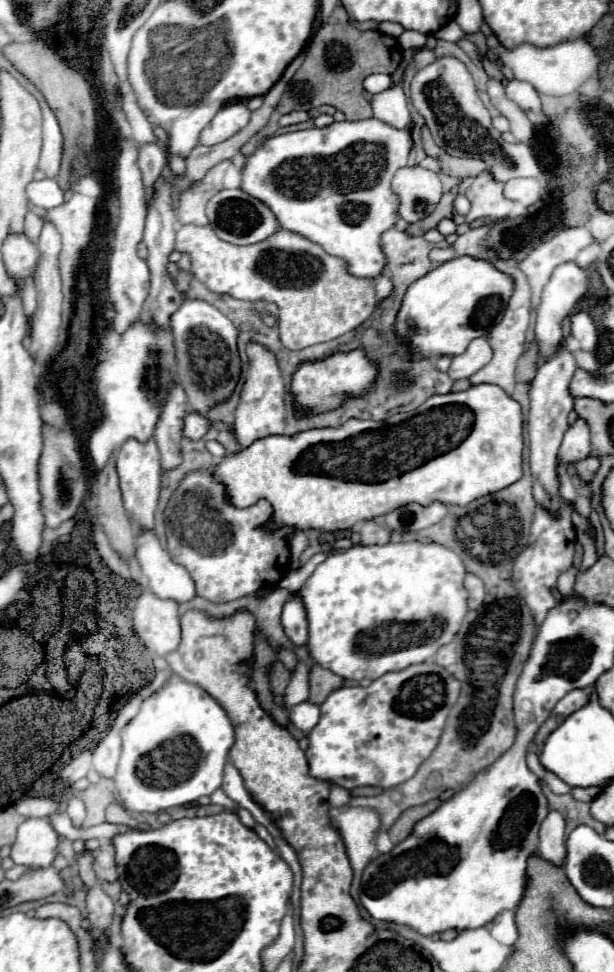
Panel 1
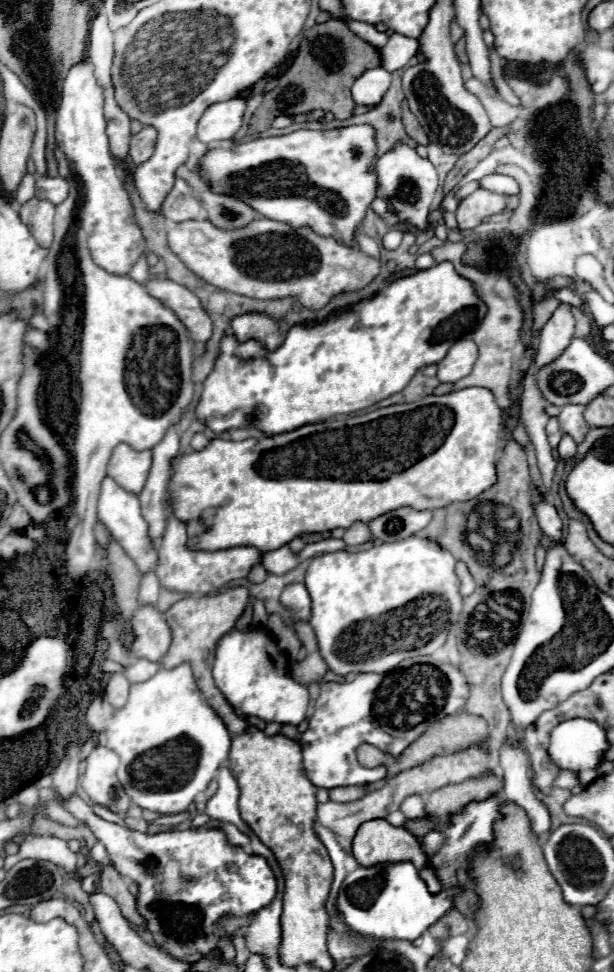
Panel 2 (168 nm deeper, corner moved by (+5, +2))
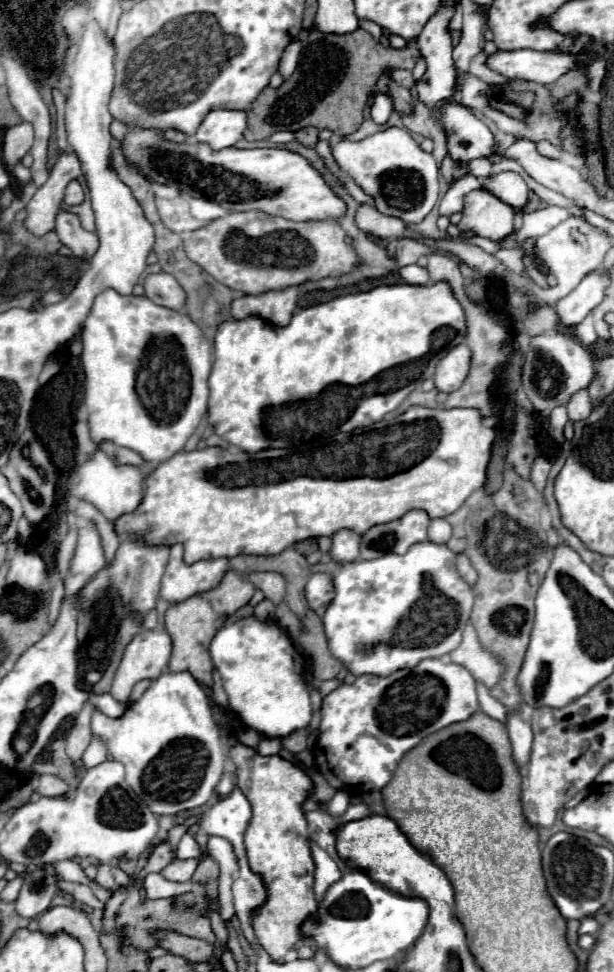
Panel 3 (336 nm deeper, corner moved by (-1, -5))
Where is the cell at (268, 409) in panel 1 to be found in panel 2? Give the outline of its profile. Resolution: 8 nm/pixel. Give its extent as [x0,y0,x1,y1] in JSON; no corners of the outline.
[232,312,280,350]

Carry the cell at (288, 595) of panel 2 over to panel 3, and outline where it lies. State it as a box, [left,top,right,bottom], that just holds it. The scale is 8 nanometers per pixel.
[306,573,330,615]

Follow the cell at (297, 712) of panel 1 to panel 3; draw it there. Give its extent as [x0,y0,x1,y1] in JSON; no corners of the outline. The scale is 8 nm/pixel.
[210,617,312,737]

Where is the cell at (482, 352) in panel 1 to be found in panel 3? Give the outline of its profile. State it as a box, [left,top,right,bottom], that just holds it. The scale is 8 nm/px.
[434,345,472,393]

